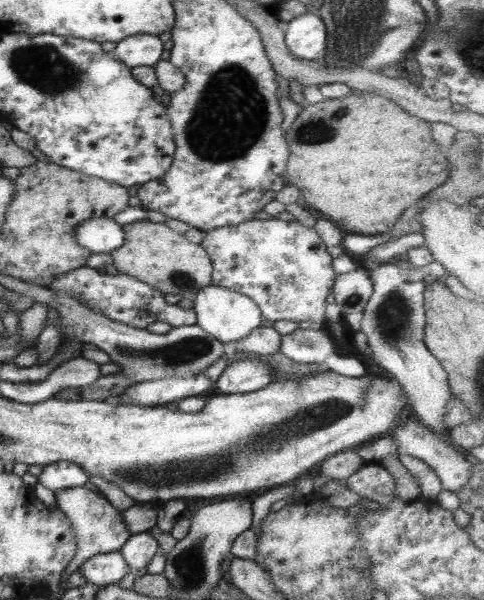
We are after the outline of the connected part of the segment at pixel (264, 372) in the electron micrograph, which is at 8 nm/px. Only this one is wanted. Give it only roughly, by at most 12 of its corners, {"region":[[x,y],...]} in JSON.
{"region":[[262,359],[228,363],[214,381],[220,394],[244,394],[273,380]]}

